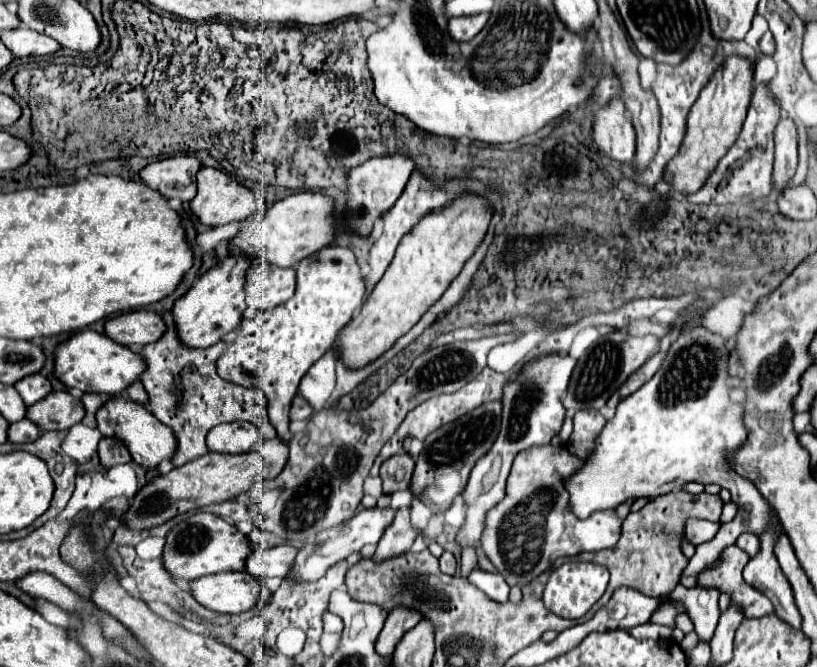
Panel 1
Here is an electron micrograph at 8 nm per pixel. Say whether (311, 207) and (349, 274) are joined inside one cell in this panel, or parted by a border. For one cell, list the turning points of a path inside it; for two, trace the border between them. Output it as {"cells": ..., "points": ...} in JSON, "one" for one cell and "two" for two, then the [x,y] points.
{"cells":"two","points":[[300,263],[307,256],[313,255],[315,252],[330,245]]}

